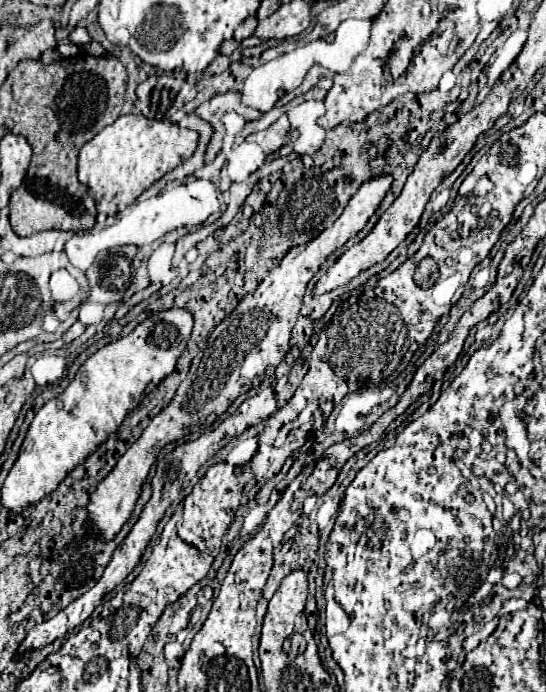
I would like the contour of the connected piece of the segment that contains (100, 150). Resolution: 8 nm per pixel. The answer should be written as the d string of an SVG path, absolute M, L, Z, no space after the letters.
M135 114L119 116L111 126L105 126L93 140L89 140L79 150L79 182L89 188L91 196L97 204L97 212L113 216L113 214L121 212L123 208L127 208L129 204L133 204L135 198L143 190L153 186L161 176L165 176L167 172L177 168L181 162L191 158L195 148L197 148L197 132L193 132L193 130L179 128L173 122L149 120L143 114L139 114L139 116L135 116Z

